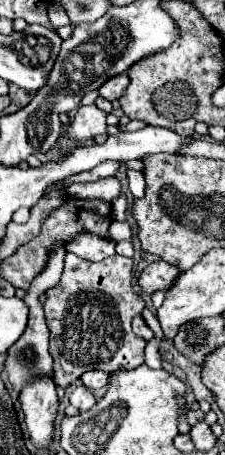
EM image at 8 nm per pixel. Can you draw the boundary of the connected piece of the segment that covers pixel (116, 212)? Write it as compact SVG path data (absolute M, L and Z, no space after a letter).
M121 192L117 196L117 200L113 202L113 218L115 220L125 220L127 218L127 208L129 208L129 200L125 198L125 194Z

